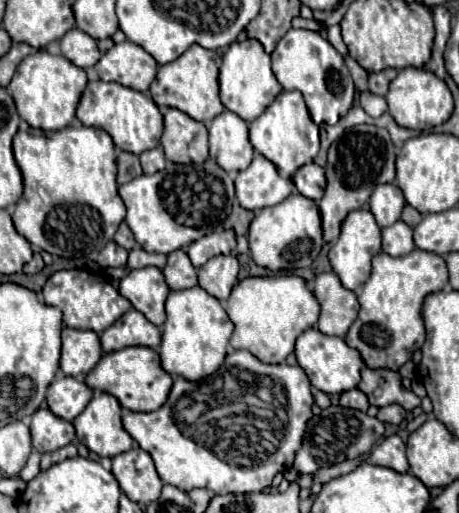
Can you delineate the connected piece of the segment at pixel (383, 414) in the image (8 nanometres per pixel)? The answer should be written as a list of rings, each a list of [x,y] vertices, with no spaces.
[[[388,405],[388,407],[382,407],[378,411],[378,419],[382,423],[392,423],[392,425],[400,425],[404,419],[406,419],[406,411],[400,407],[400,405]]]

